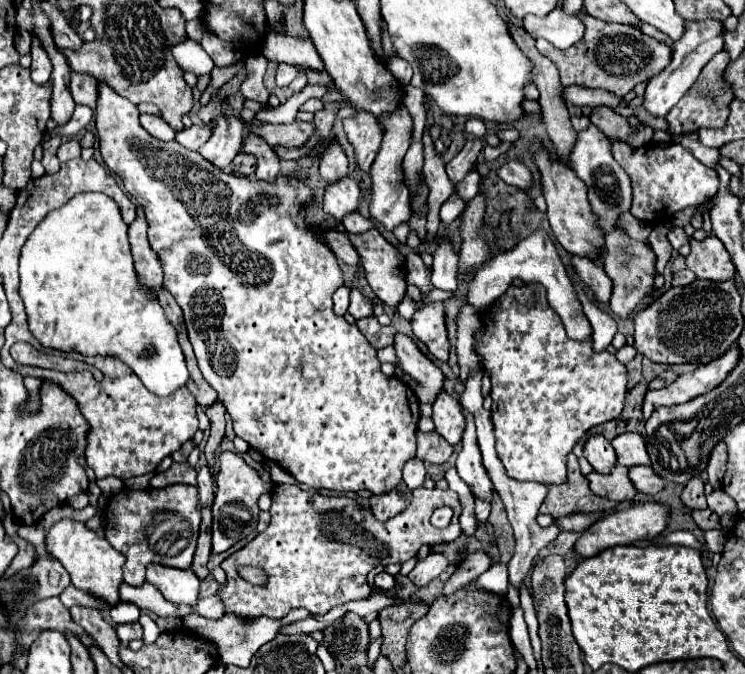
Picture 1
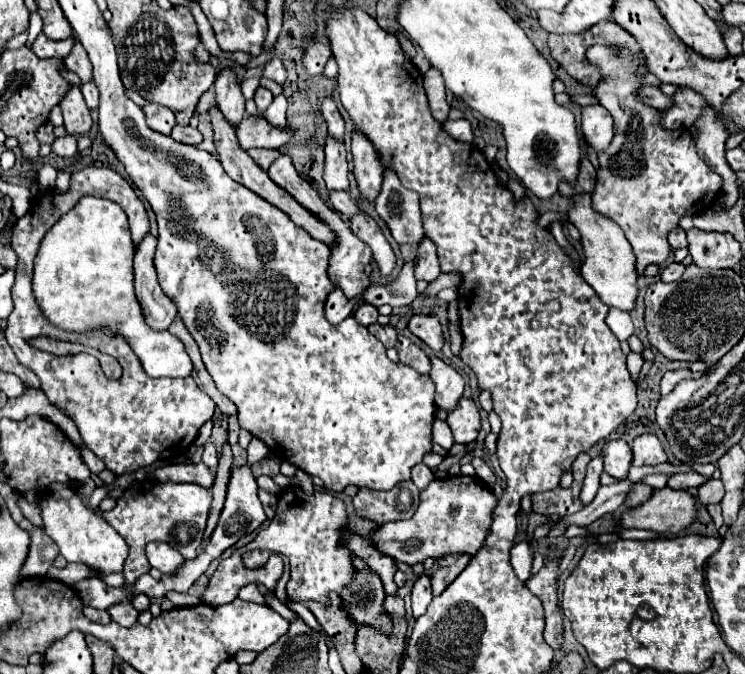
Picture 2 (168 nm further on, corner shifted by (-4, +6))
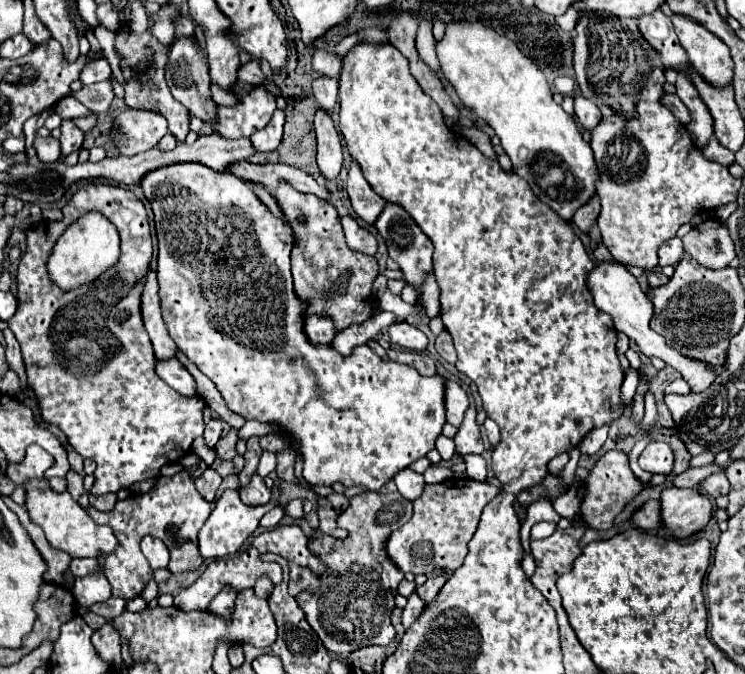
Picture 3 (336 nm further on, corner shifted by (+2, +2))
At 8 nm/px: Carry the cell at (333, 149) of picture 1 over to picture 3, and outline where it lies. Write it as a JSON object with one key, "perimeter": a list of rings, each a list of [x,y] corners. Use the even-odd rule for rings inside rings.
{"perimeter":[[[318,77],[312,83],[312,91],[314,91],[314,99],[316,103],[330,111],[336,105],[338,99],[338,79],[330,79],[330,77]]]}

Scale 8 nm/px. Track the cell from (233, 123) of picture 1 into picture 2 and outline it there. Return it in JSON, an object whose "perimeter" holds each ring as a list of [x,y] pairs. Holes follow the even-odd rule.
{"perimeter":[[[224,69],[218,75],[218,79],[214,83],[214,91],[216,91],[216,107],[220,109],[224,119],[230,125],[238,125],[246,115],[246,109],[244,109],[246,99],[240,91],[238,79],[234,77],[234,73],[230,69]]]}

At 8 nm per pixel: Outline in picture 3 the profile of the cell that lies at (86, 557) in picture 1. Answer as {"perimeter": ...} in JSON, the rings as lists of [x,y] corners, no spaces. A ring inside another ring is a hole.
{"perimeter":[[[44,477],[26,479],[22,487],[26,491],[24,505],[28,509],[30,521],[44,529],[46,539],[50,541],[52,547],[66,551],[70,557],[94,557],[94,559],[100,555],[108,555],[118,547],[118,541],[116,541],[112,529],[96,525],[90,519],[90,515],[72,499],[72,495],[68,491],[64,491],[64,493],[52,491]]]}

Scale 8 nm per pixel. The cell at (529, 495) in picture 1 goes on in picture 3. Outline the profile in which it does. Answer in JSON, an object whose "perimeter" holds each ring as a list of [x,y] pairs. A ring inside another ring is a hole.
{"perimeter":[[[712,461],[712,463],[708,463],[708,465],[704,465],[704,467],[690,467],[688,471],[684,471],[682,475],[678,475],[676,479],[674,479],[674,485],[676,487],[696,487],[700,481],[704,481],[708,475],[712,475],[712,473],[720,473],[720,471],[724,471],[726,467],[724,465],[718,465],[716,461]]]}

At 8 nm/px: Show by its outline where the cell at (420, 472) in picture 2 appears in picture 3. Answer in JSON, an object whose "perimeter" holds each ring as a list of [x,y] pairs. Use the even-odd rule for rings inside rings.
{"perimeter":[[[402,469],[400,473],[396,473],[394,483],[396,483],[398,491],[410,501],[420,497],[420,493],[424,489],[424,477],[420,473],[414,473],[412,469]]]}

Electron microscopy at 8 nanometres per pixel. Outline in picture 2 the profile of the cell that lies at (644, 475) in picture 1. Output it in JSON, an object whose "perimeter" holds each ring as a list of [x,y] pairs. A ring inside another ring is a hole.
{"perimeter":[[[688,471],[688,473],[672,473],[668,475],[668,487],[670,489],[690,489],[690,487],[698,487],[704,481],[708,481],[708,477]]]}

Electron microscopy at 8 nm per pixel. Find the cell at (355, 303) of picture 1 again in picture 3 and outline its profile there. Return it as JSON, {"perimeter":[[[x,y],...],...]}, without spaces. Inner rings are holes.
{"perimeter":[[[382,311],[378,313],[376,317],[372,317],[372,319],[364,321],[364,323],[360,323],[360,325],[350,325],[348,329],[336,333],[336,337],[334,337],[334,341],[332,341],[332,347],[334,347],[340,355],[346,357],[346,355],[350,355],[356,347],[366,345],[370,339],[376,339],[378,333],[380,333],[383,328],[393,324],[394,315],[390,312]]]}

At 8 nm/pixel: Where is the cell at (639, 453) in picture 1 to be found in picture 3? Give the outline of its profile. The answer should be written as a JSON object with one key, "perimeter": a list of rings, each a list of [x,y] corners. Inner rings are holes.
{"perimeter":[[[652,441],[638,459],[638,465],[648,473],[670,475],[674,469],[674,453],[668,443]]]}

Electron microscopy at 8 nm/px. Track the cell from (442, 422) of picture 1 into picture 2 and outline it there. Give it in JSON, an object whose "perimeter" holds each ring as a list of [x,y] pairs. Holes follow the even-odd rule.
{"perimeter":[[[462,397],[456,403],[456,409],[452,409],[452,413],[448,413],[446,423],[450,425],[456,443],[464,443],[464,445],[472,443],[480,431],[480,415],[478,415],[474,401]]]}

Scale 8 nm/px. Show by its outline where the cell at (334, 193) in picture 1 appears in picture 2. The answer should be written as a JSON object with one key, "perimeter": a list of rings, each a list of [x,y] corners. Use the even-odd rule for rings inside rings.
{"perimeter":[[[332,137],[326,139],[326,169],[324,169],[324,181],[328,191],[348,191],[348,159],[346,149],[342,141],[336,141]]]}

